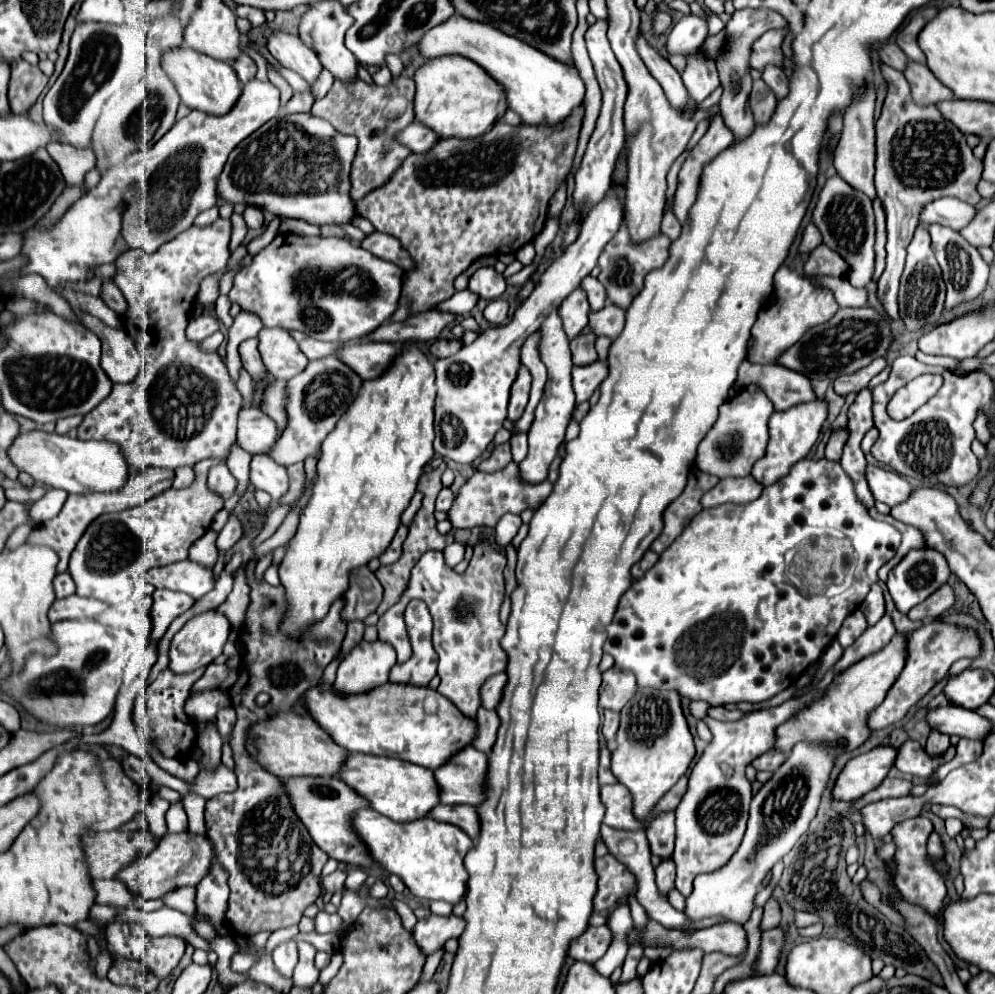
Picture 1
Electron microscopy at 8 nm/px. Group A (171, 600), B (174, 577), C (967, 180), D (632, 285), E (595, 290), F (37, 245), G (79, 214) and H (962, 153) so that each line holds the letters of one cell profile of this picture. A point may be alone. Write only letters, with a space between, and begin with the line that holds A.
A
B
C H
D
E
F G

